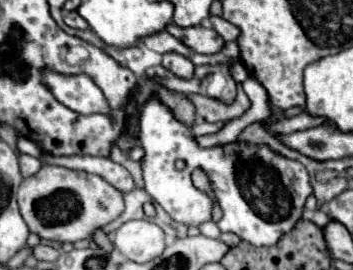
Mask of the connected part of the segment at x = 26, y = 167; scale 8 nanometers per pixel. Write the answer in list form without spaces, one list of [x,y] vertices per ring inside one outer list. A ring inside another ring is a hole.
[[[19,155],[19,165],[21,165],[21,175],[31,177],[31,175],[35,175],[35,171],[39,171],[41,161],[31,155]]]

